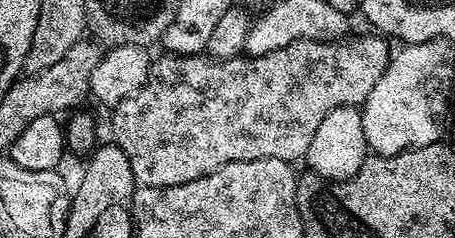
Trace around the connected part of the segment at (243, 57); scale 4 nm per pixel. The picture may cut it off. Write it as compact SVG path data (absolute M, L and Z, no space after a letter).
M352 35L338 42L298 40L269 54L240 54L231 60L215 60L206 54L181 56L181 72L149 73L145 86L141 86L137 94L114 105L112 112L115 113L111 116L114 143L129 158L136 185L168 188L170 184L193 182L229 162L245 162L253 158L302 161L325 114L341 106L363 105L369 90L377 86L377 78L385 74L393 48L387 45L390 43L382 35L370 35Z

